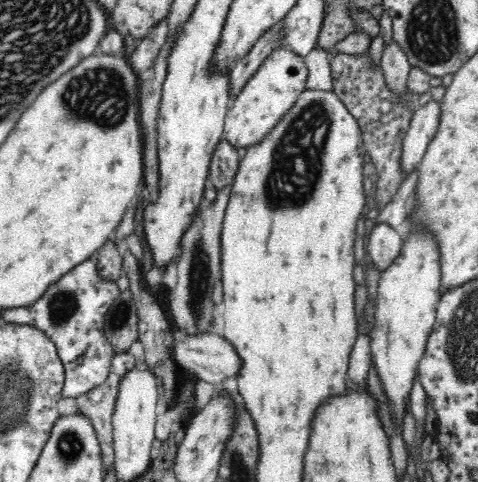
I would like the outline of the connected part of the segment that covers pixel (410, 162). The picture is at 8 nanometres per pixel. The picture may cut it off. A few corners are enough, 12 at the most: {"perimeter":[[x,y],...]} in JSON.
{"perimeter":[[431,99],[412,115],[402,168],[418,169],[442,119]]}

